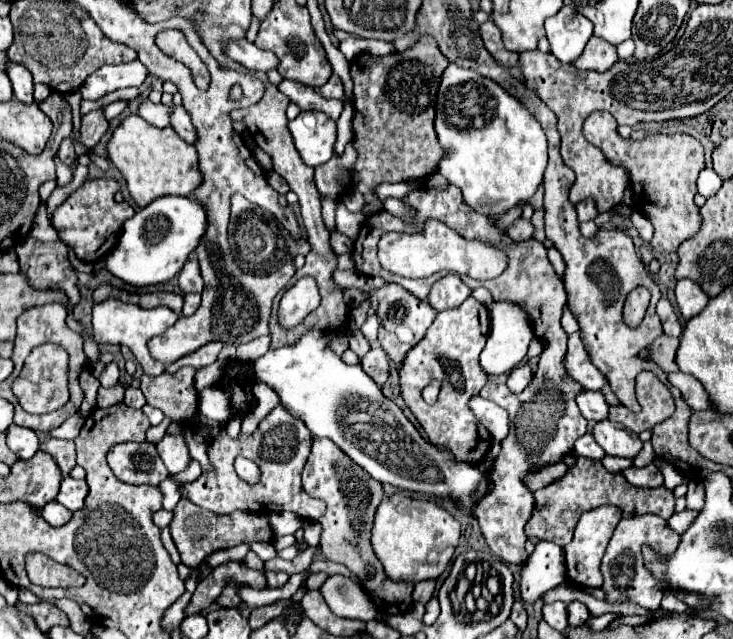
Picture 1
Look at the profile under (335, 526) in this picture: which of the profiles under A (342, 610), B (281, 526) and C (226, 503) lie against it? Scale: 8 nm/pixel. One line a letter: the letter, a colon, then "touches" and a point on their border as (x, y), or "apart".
A: touches (369, 595)
B: apart
C: touches (304, 488)

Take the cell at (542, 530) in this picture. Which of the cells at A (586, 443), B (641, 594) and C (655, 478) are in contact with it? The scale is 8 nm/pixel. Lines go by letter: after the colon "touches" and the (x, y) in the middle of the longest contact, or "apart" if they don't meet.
A: touches (590, 458)
B: touches (646, 513)
C: touches (637, 485)

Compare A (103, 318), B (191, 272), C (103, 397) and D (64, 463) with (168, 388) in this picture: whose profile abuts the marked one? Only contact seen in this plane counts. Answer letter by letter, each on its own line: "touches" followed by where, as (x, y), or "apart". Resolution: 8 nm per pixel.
A: touches (152, 375)
B: apart
C: apart
D: apart

